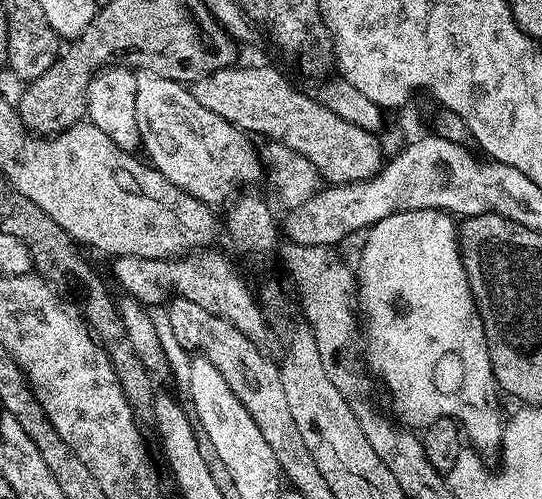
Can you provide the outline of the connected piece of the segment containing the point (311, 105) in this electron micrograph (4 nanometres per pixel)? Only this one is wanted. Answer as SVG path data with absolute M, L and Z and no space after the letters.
M256 65L253 69L240 69L241 67L229 67L227 69L219 69L216 73L209 73L207 77L201 79L201 81L191 82L190 88L194 99L198 99L198 103L202 103L202 107L206 107L206 111L214 111L214 115L222 115L222 119L226 119L231 125L236 125L238 128L243 129L245 133L249 135L255 135L264 137L268 141L276 141L279 145L285 145L290 147L290 151L298 151L298 155L302 155L307 159L309 163L314 166L317 173L325 182L332 185L353 185L355 181L371 181L377 173L380 172L382 166L385 164L386 157L380 154L380 145L376 142L377 134L375 132L368 132L363 130L362 127L353 125L347 122L346 119L340 118L332 110L328 110L315 96L302 93L298 89L294 89L290 82L283 77L276 69L271 69L268 65Z

